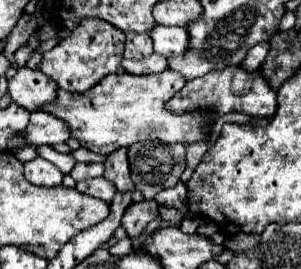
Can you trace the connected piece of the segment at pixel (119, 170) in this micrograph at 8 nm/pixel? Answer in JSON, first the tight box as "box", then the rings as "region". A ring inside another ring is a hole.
{"box":[103,148,143,202],"region":[[[119,148],[115,150],[107,162],[105,162],[105,174],[103,174],[109,182],[115,184],[117,192],[131,192],[131,200],[139,202],[143,200],[143,196],[139,194],[139,190],[135,188],[131,174],[129,174],[129,164],[127,164],[127,148]]]}

